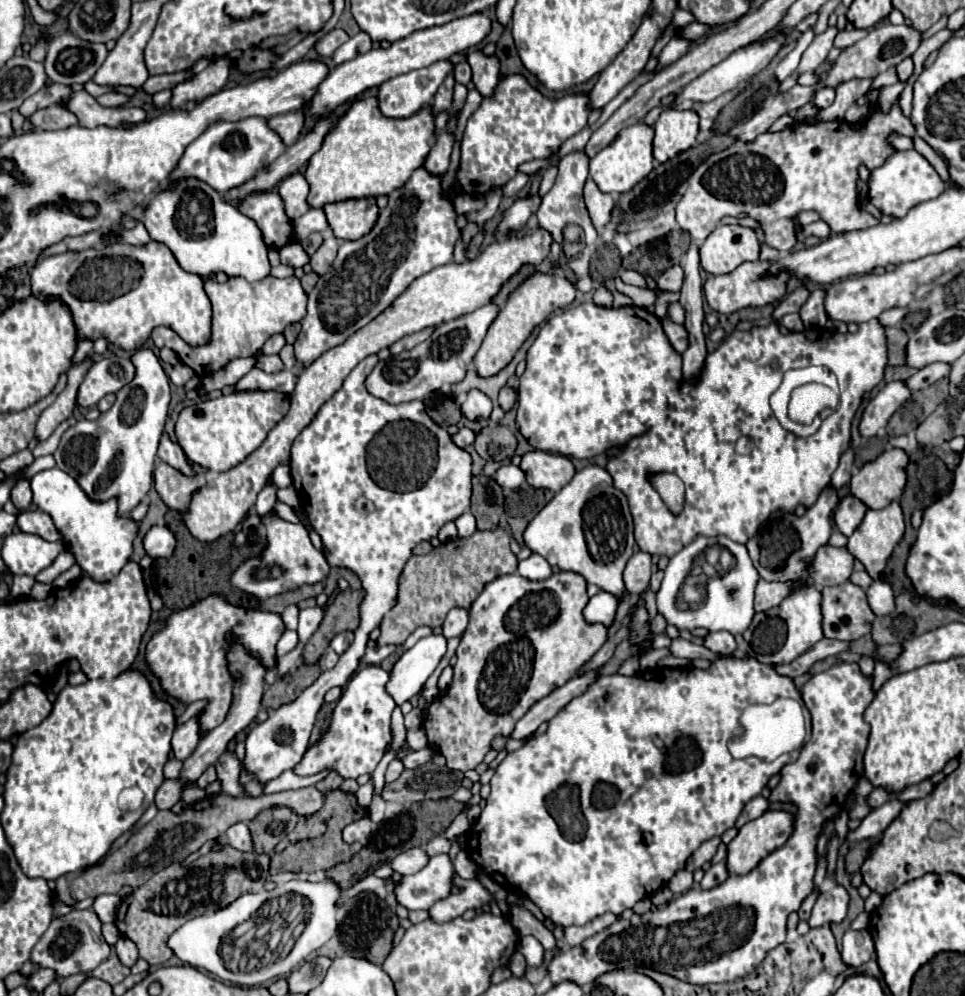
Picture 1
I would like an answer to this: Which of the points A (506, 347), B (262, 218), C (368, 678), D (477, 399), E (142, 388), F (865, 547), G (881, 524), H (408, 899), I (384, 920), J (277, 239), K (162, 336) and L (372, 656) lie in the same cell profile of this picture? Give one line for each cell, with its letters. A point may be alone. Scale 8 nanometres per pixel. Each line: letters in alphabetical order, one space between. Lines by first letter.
A
B J
C
D
E
F G
H
I
K
L

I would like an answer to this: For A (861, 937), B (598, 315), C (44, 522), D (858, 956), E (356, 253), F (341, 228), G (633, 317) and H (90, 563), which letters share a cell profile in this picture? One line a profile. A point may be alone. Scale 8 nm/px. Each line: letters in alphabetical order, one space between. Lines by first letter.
A D
B G
C
E
F
H

